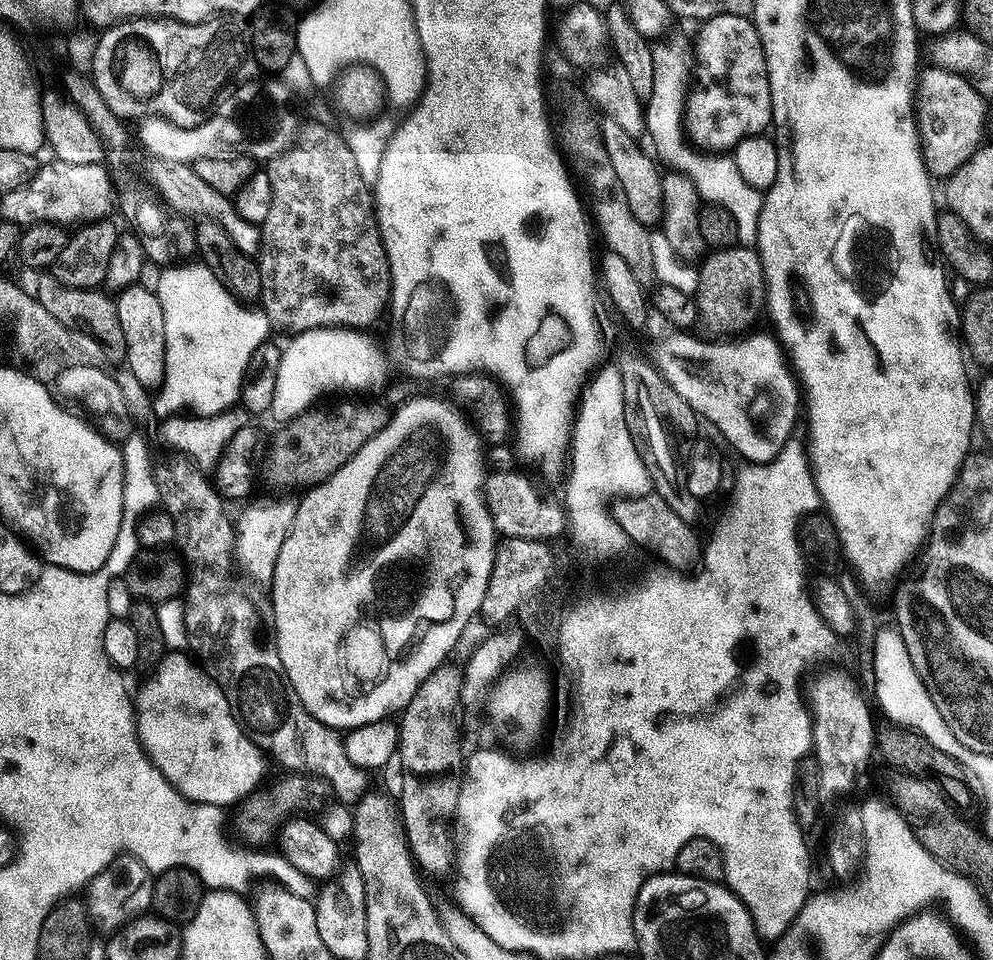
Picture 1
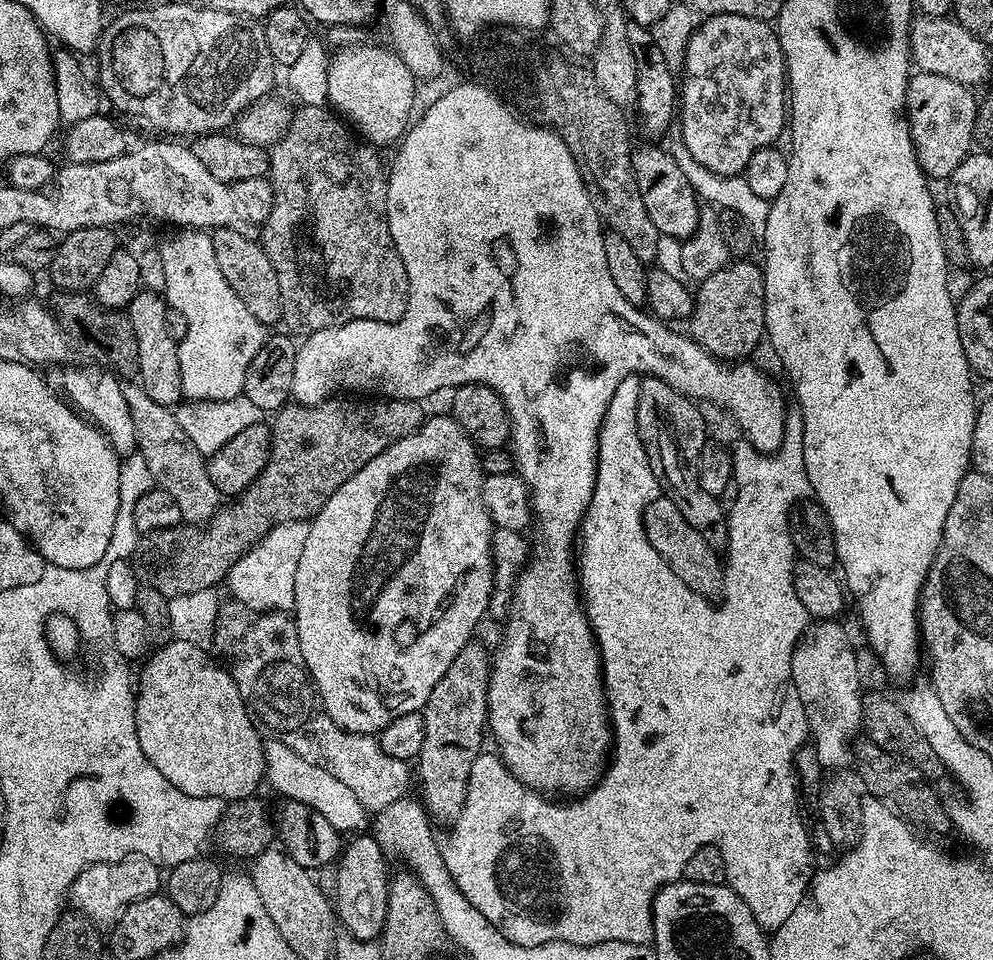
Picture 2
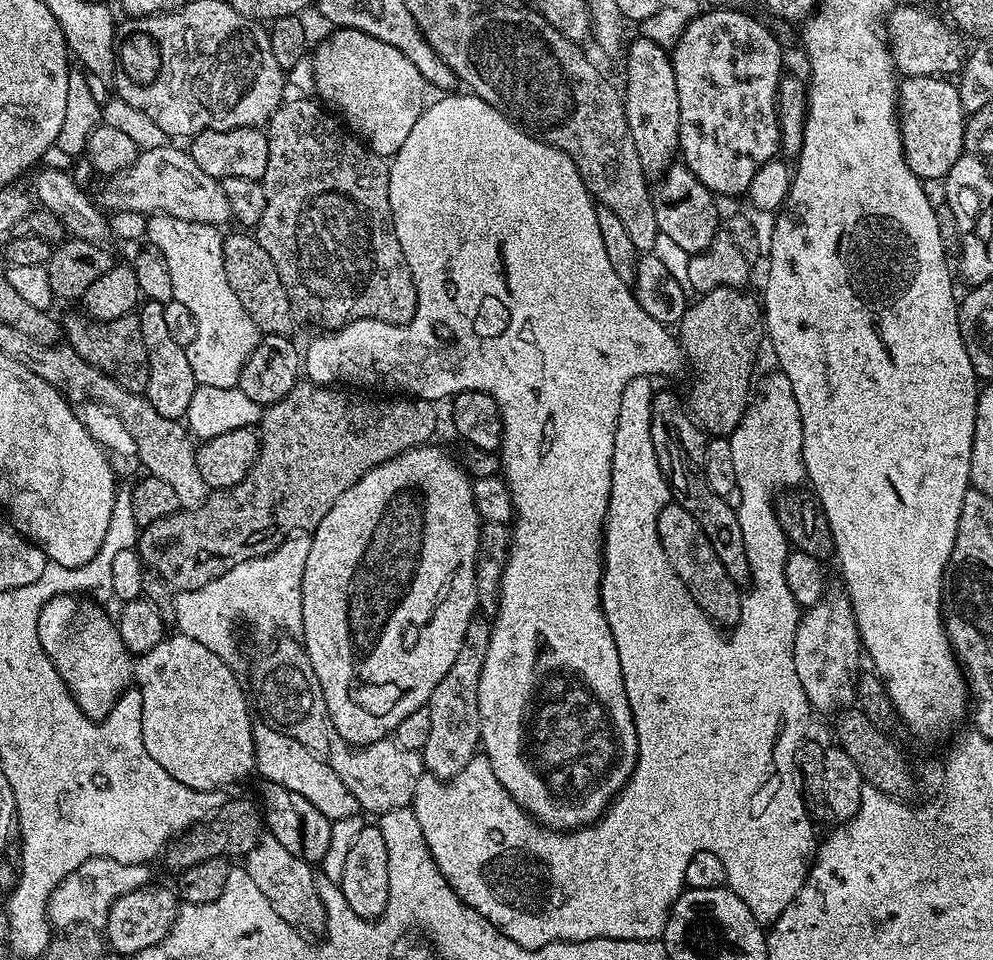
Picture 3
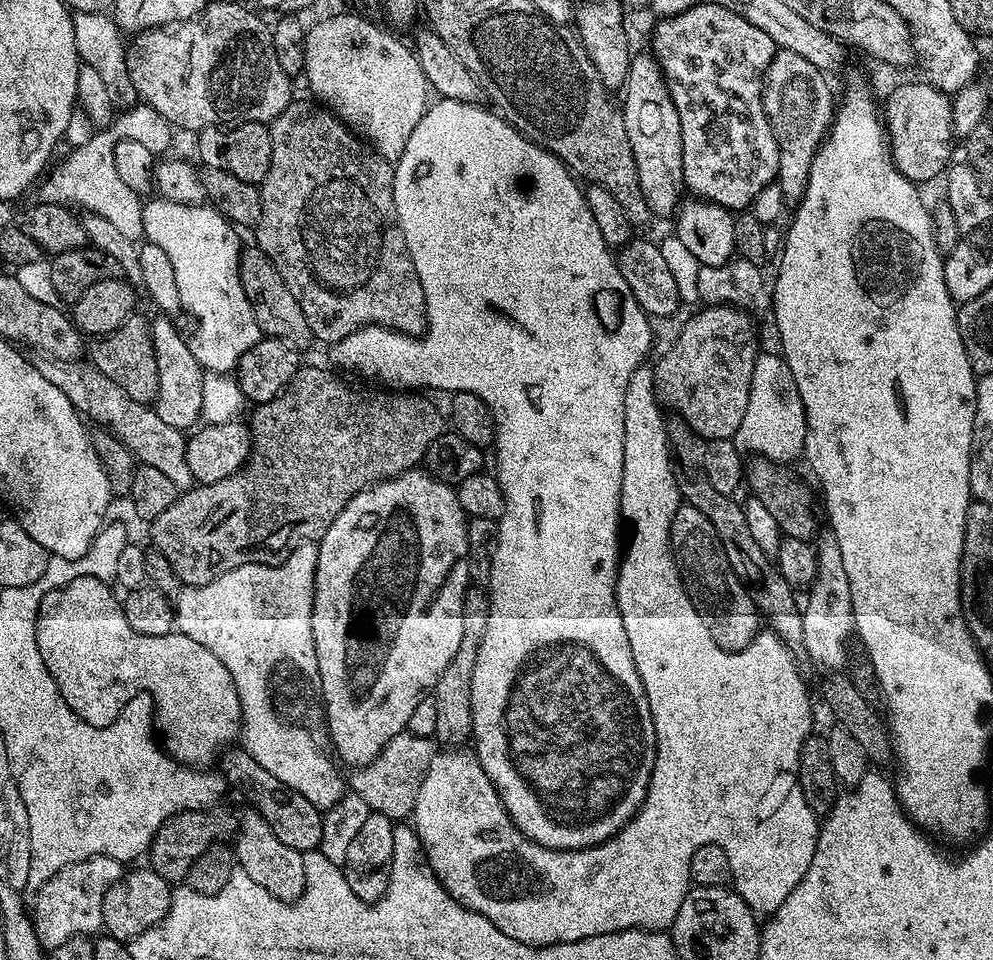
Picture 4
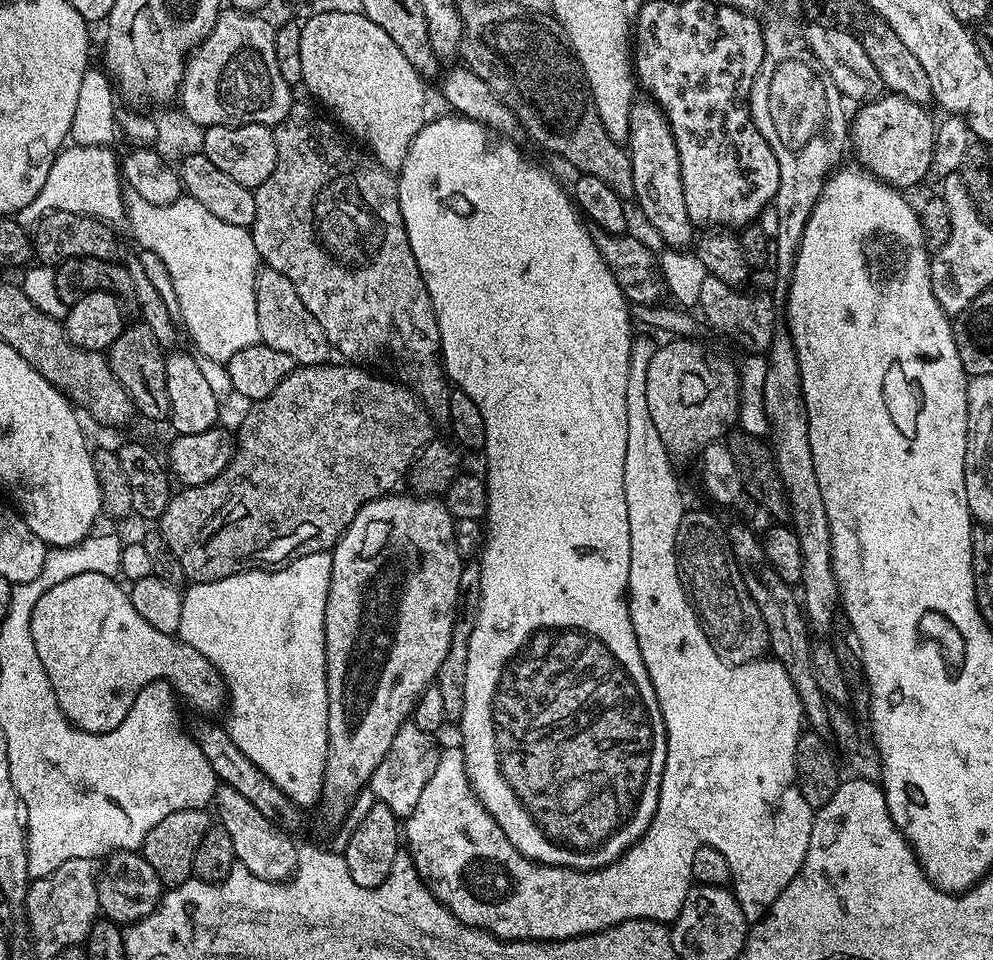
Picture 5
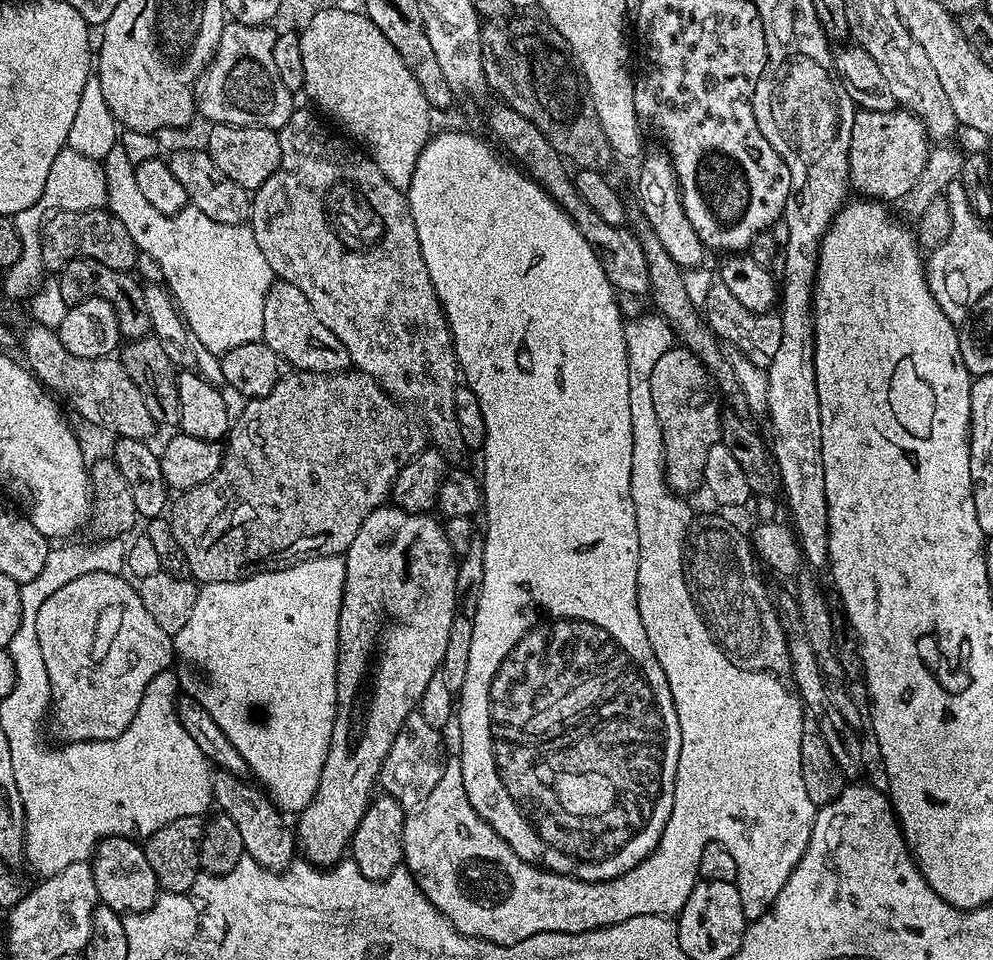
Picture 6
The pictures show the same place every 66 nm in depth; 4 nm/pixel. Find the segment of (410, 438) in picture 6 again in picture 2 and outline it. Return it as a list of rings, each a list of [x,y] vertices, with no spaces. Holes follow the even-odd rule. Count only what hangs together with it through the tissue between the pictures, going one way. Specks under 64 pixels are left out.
[[[329,398],[320,404],[297,404],[289,403],[287,406],[275,413],[274,419],[271,421],[272,430],[272,452],[268,455],[266,466],[262,470],[262,474],[258,474],[258,478],[247,488],[240,496],[229,499],[218,511],[212,515],[211,520],[203,526],[197,526],[187,522],[182,522],[177,528],[167,528],[166,530],[154,530],[153,532],[145,532],[137,539],[136,548],[130,553],[130,563],[134,574],[140,579],[141,585],[160,591],[167,598],[174,596],[189,596],[195,592],[215,589],[216,583],[223,581],[228,573],[232,571],[232,567],[236,565],[242,557],[252,548],[255,548],[265,536],[273,531],[275,524],[279,526],[287,526],[297,522],[311,521],[318,510],[322,510],[324,503],[330,498],[330,494],[334,494],[334,490],[338,490],[338,486],[342,486],[342,482],[346,482],[346,478],[350,478],[358,470],[362,470],[362,466],[366,466],[366,462],[370,462],[370,458],[374,458],[378,454],[382,454],[382,450],[386,450],[398,438],[402,438],[406,434],[410,434],[415,428],[420,427],[426,419],[426,412],[423,412],[421,405],[414,400],[389,400],[387,398],[352,398],[356,400],[340,400],[344,398]]]

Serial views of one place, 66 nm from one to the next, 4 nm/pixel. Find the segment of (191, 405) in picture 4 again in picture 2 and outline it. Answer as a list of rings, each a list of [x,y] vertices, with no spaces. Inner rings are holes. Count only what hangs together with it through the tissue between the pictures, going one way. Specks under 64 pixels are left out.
[[[141,290],[126,309],[128,321],[134,326],[134,338],[138,342],[139,383],[154,398],[154,402],[176,406],[181,403],[184,391],[178,366],[178,340],[168,329],[169,305],[158,292]]]

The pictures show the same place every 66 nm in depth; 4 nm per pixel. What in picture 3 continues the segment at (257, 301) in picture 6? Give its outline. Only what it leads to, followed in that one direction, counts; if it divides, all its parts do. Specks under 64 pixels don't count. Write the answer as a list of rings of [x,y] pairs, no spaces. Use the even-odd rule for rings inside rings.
[[[156,214],[149,219],[146,240],[162,250],[174,285],[173,301],[180,303],[196,323],[196,337],[187,341],[186,347],[197,385],[237,387],[243,364],[260,343],[262,333],[238,302],[238,294],[230,290],[230,282],[226,282],[221,229],[215,224]]]

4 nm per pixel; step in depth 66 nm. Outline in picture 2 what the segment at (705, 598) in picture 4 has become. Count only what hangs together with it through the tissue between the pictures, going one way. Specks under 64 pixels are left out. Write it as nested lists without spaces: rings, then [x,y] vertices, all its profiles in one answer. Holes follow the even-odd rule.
[[[661,494],[657,500],[650,502],[642,517],[642,530],[650,546],[654,546],[658,554],[662,554],[670,570],[674,570],[674,574],[678,574],[678,578],[682,578],[682,582],[686,582],[690,590],[705,598],[711,597],[711,592],[721,591],[724,570],[721,557],[720,560],[716,557],[719,556],[717,549],[710,547],[706,538],[702,538],[702,534],[698,534],[698,530],[694,530],[694,526],[690,526],[686,518],[682,518],[682,511],[678,510],[667,495]]]

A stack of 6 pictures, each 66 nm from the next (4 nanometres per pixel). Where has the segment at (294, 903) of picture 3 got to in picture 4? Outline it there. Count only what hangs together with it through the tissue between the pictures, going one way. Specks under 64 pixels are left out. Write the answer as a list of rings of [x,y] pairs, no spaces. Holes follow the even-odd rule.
[[[254,810],[240,812],[238,816],[238,827],[234,837],[234,851],[236,863],[258,886],[262,886],[274,898],[294,902],[299,898],[306,886],[306,870],[304,869],[304,858],[298,850],[290,850],[282,841],[274,835],[274,830],[266,826],[266,818],[259,816]]]

